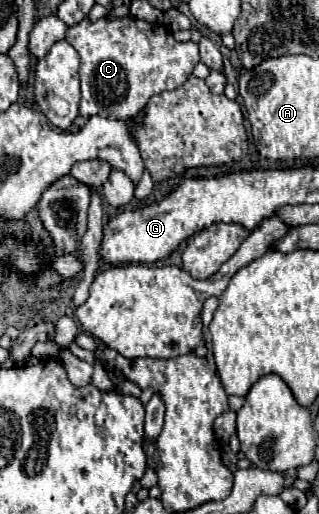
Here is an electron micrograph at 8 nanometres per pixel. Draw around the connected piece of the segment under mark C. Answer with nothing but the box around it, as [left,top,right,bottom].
[67,17,199,119]

